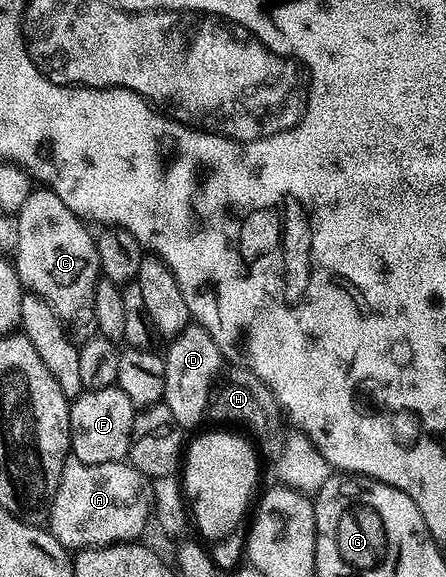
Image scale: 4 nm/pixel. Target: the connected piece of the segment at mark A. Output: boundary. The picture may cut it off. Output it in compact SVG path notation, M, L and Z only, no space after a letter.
M69 455L46 524L63 548L105 548L107 544L139 541L144 527L150 524L151 512L152 481L135 466L124 460L87 464Z

